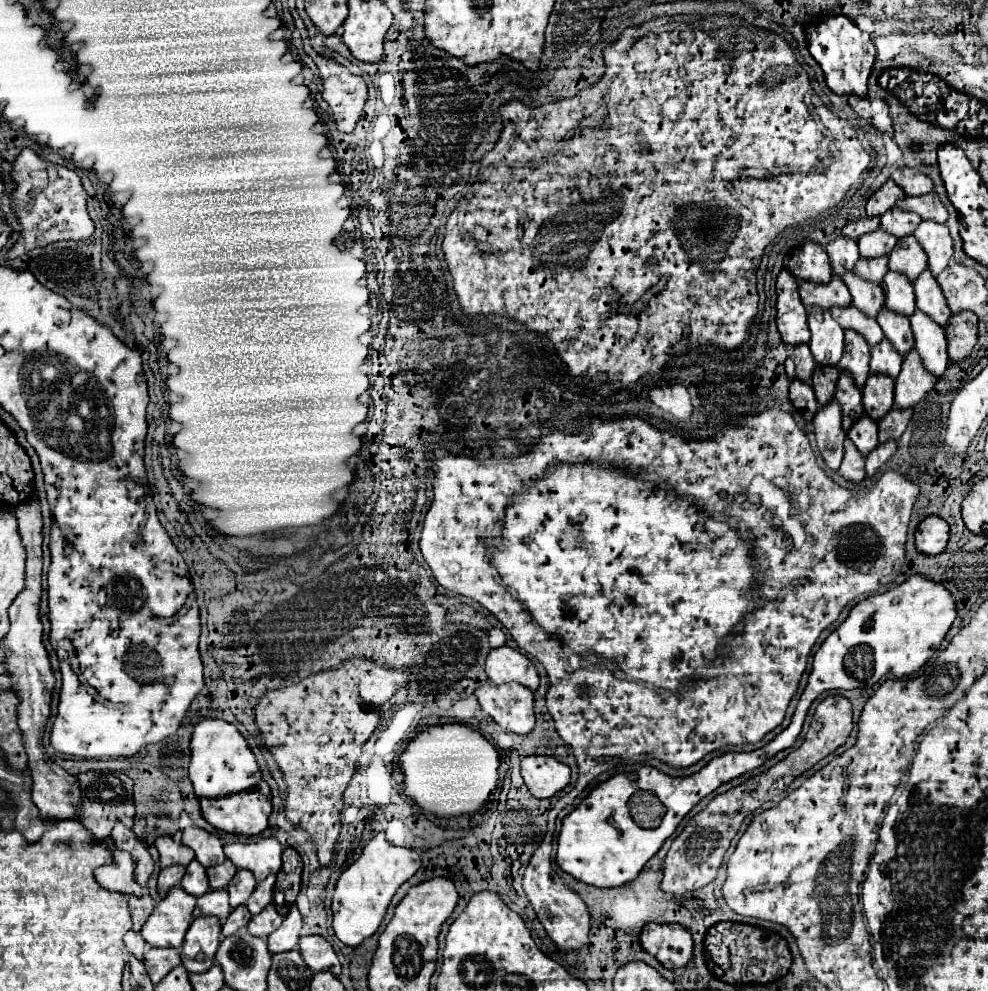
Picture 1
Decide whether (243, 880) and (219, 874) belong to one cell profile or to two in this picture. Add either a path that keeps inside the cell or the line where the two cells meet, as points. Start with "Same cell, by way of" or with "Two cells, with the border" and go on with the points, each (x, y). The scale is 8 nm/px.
Two cells, with the border (225, 889), (228, 886), (228, 883), (232, 880), (232, 877), (234, 877), (234, 875), (236, 874), (237, 868)

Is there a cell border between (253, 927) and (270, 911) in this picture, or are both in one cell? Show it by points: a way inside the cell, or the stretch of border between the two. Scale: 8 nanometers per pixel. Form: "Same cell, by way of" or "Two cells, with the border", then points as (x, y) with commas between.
Same cell, by way of (267, 925)

